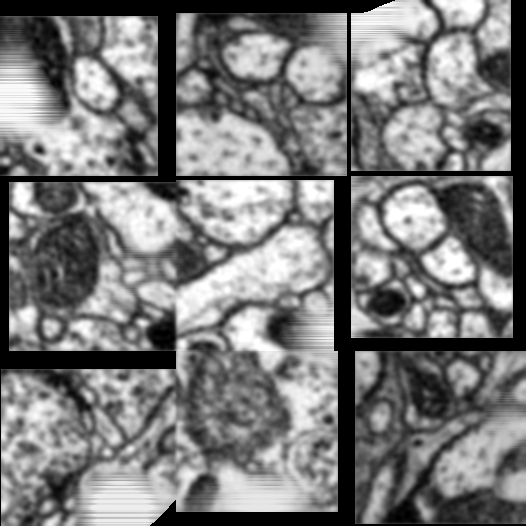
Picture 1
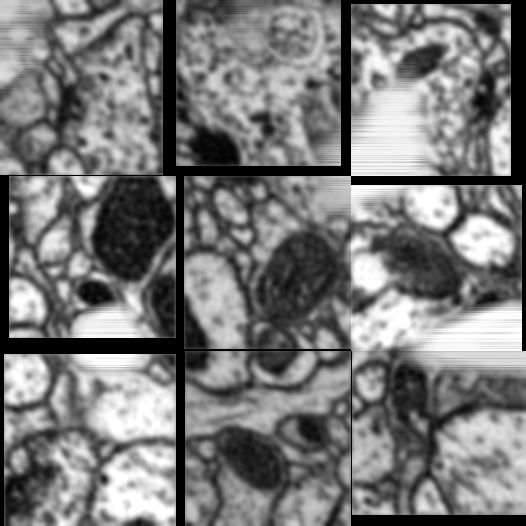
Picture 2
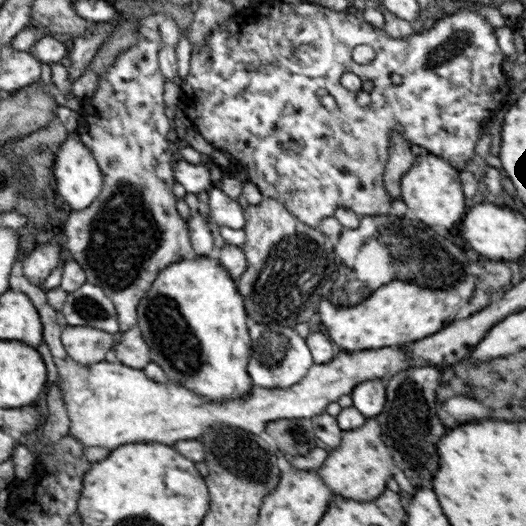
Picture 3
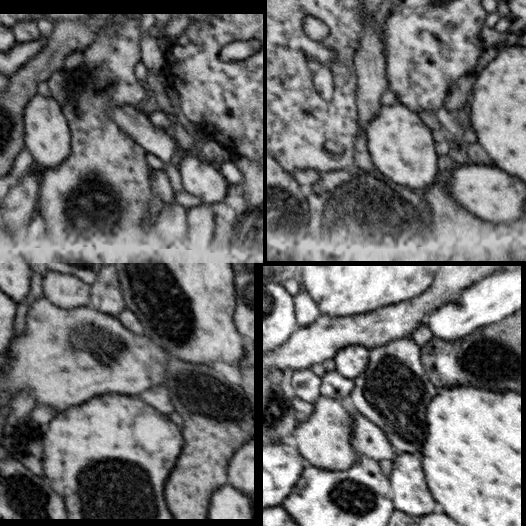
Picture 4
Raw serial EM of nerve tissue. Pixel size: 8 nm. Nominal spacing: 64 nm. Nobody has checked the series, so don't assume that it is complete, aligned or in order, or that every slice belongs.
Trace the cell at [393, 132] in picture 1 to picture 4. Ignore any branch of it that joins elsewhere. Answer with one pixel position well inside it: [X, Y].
[325, 440]

